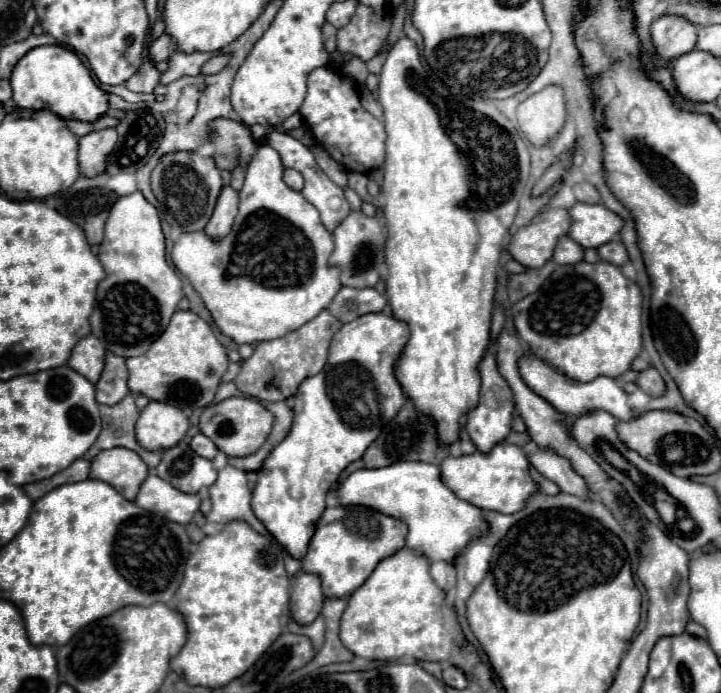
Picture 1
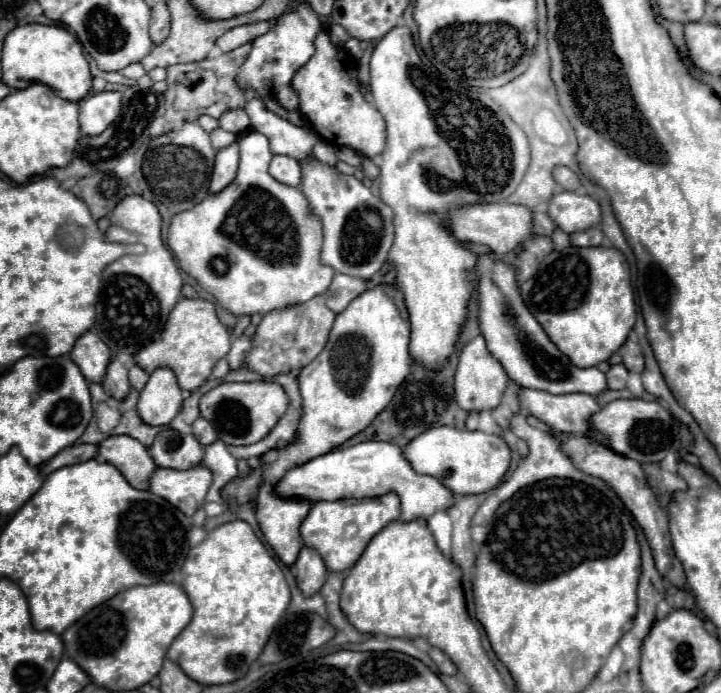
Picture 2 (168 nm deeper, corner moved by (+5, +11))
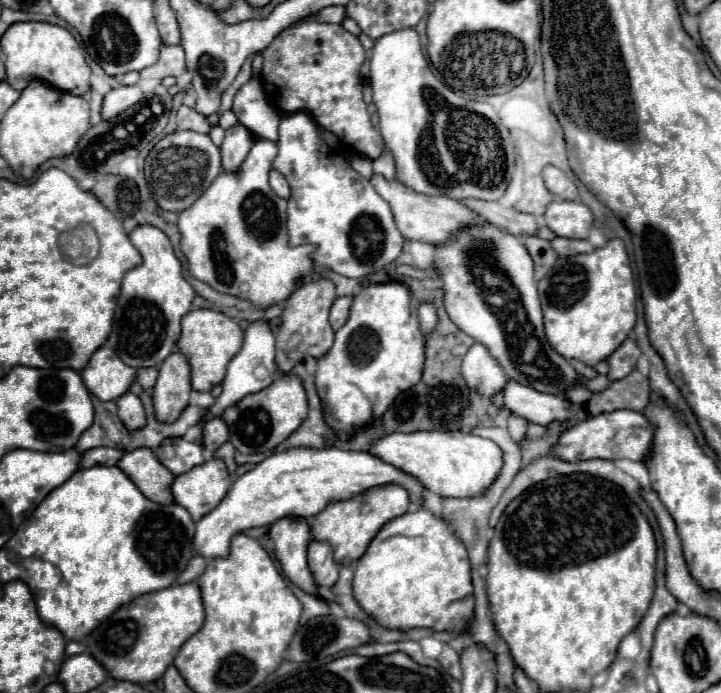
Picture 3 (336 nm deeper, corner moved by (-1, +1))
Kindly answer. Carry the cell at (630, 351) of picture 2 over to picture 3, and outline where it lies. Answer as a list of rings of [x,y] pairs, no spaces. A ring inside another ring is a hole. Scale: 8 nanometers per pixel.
[[[627,338],[609,358],[607,358],[607,364],[609,364],[609,378],[611,380],[621,380],[625,376],[629,376],[635,366],[637,366],[637,360],[641,356],[641,350],[637,348],[637,344]]]

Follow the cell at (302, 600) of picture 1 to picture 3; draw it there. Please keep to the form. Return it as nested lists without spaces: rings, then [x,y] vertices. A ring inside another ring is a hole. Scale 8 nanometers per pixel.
[[[313,540],[307,550],[307,562],[317,588],[331,588],[337,582],[339,566],[335,564],[333,550],[327,542]]]

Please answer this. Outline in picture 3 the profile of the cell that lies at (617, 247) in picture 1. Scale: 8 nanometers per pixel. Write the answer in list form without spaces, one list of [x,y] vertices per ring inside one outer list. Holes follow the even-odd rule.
[[[555,238],[551,246],[559,256],[573,256],[573,254],[595,250],[587,240],[569,240],[569,238]]]

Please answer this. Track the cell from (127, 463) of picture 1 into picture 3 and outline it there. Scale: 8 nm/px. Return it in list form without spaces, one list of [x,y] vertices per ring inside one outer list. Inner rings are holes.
[[[135,448],[123,454],[123,458],[117,462],[129,478],[133,478],[133,484],[147,496],[153,498],[157,504],[171,504],[171,484],[173,474],[155,458],[153,450],[149,448]]]

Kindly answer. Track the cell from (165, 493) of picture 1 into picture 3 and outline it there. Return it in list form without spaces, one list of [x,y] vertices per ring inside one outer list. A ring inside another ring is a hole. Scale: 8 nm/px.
[[[209,460],[191,468],[173,480],[173,498],[179,506],[189,510],[191,518],[197,522],[209,510],[213,510],[221,498],[227,494],[231,478],[221,460]]]

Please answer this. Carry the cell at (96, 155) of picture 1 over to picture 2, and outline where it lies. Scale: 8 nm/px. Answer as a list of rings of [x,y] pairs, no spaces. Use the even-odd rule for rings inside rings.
[[[103,90],[103,92],[83,98],[79,102],[81,130],[89,136],[103,132],[103,128],[107,128],[107,124],[111,124],[115,116],[119,114],[121,98],[123,94],[113,92],[113,90]]]

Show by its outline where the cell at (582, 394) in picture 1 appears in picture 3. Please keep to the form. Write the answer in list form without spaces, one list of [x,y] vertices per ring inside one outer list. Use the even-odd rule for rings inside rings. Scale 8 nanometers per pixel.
[[[487,224],[487,226],[475,226],[475,228],[467,228],[459,234],[455,234],[455,240],[451,244],[445,244],[445,246],[437,246],[435,248],[435,264],[437,264],[437,270],[441,274],[441,280],[443,280],[443,292],[445,292],[445,308],[447,308],[447,314],[449,318],[465,332],[469,334],[471,338],[475,338],[477,342],[481,342],[489,354],[493,354],[493,358],[497,358],[497,362],[501,362],[501,368],[505,370],[505,374],[509,378],[513,378],[515,382],[521,382],[523,386],[531,386],[535,388],[537,392],[547,392],[547,394],[555,394],[555,396],[565,396],[569,388],[575,388],[575,386],[585,386],[585,378],[575,372],[575,368],[569,364],[569,360],[565,360],[563,356],[559,356],[551,346],[549,342],[545,340],[545,330],[543,330],[543,314],[541,314],[541,304],[539,304],[539,296],[537,296],[537,282],[533,280],[533,260],[531,256],[527,254],[527,250],[523,248],[523,238],[517,238],[517,236],[511,236],[511,234],[505,234],[501,232],[497,226],[493,224]]]

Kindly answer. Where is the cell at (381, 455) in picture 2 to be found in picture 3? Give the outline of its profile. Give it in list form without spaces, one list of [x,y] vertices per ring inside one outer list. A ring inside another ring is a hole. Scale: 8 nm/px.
[[[293,448],[281,454],[271,454],[253,470],[239,476],[219,506],[197,522],[193,546],[205,558],[227,556],[231,538],[247,528],[273,524],[277,518],[287,516],[315,516],[329,502],[355,498],[373,486],[385,486],[385,482],[397,482],[399,486],[405,486],[405,490],[409,490],[411,502],[415,506],[423,506],[425,486],[421,486],[421,482],[417,482],[417,478],[411,474],[381,462],[381,458],[369,452],[351,452],[341,448]]]

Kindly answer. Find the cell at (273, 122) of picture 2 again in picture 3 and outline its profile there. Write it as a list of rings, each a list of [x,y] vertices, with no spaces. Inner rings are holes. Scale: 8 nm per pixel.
[[[251,78],[235,96],[233,112],[243,126],[247,126],[257,138],[277,142],[277,130],[281,116],[277,108],[269,102],[261,80]]]

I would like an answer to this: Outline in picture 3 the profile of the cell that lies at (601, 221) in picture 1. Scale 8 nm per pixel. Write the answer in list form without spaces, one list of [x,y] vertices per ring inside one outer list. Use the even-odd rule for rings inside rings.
[[[555,200],[545,212],[547,226],[563,238],[587,238],[593,226],[591,210],[581,202]]]

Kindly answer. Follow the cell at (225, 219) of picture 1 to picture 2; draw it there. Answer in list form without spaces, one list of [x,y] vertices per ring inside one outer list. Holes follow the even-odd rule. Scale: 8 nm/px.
[[[233,142],[227,148],[217,150],[215,170],[213,170],[213,178],[211,178],[211,192],[219,192],[219,188],[225,188],[227,184],[231,184],[231,180],[235,178],[235,172],[237,172],[237,162],[239,162],[237,142]]]

